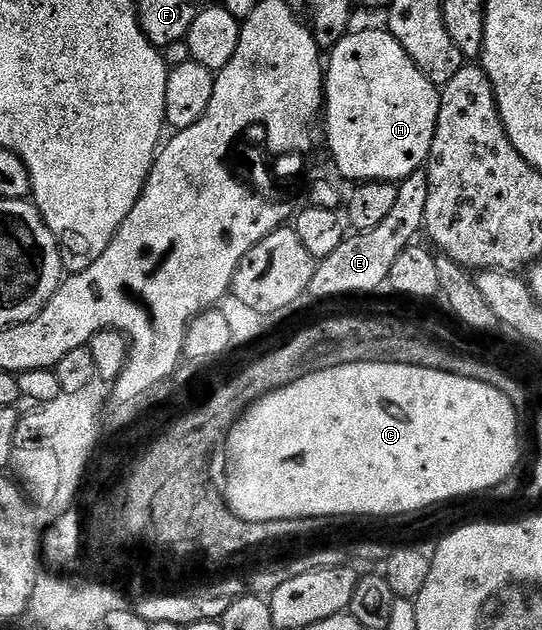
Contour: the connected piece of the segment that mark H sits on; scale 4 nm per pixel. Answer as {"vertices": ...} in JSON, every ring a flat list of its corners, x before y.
{"vertices":[[386,29,380,30,359,30,348,32,343,35,342,40,336,46,330,47,328,57,325,62,325,81,323,83,323,96,325,99,325,118,327,114,327,146,331,149,331,158,335,161,335,166,347,178,352,178,352,183,360,182,394,182,396,184,403,181,412,174,414,170,420,169,426,163,431,145,435,139,435,129,437,128,437,116,439,115,440,87,433,85,409,60,409,52,401,48,401,44]]}

